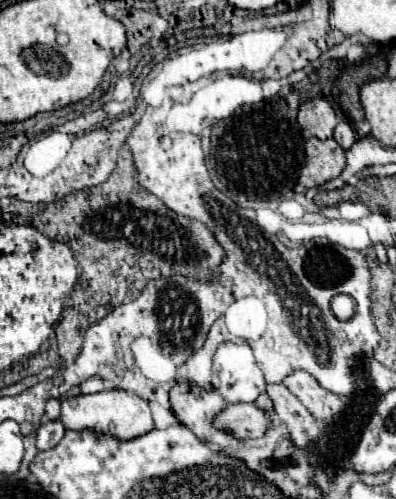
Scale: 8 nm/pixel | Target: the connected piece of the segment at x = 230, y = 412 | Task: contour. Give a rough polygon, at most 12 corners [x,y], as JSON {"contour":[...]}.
{"contour":[[255,403],[231,405],[215,425],[257,439],[271,415]]}

